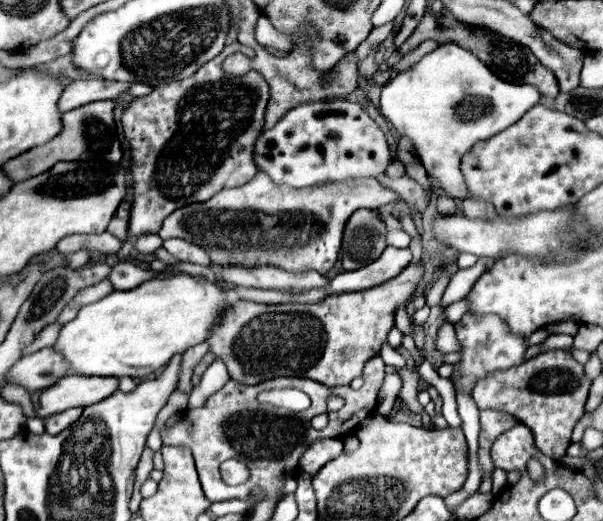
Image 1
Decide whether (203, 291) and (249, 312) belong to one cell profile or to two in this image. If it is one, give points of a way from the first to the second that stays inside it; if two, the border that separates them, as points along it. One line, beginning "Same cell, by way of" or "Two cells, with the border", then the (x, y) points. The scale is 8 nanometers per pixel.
Two cells, with the border (207, 341), (211, 328), (219, 321), (221, 314), (224, 312), (224, 309), (229, 305), (229, 302), (231, 300)

